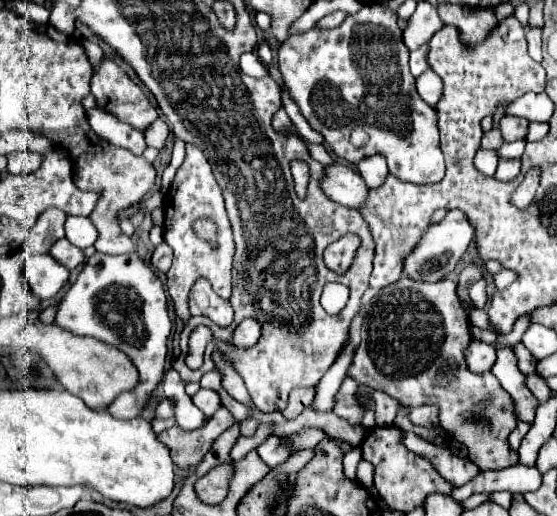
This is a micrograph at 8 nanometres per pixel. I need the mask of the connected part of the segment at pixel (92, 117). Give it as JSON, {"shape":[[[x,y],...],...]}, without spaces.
{"shape":[[[91,108],[87,112],[87,120],[99,138],[103,138],[119,148],[127,148],[137,156],[143,154],[147,144],[145,144],[145,136],[141,132],[137,132],[137,128],[117,120],[115,116],[101,112],[101,108]]]}

